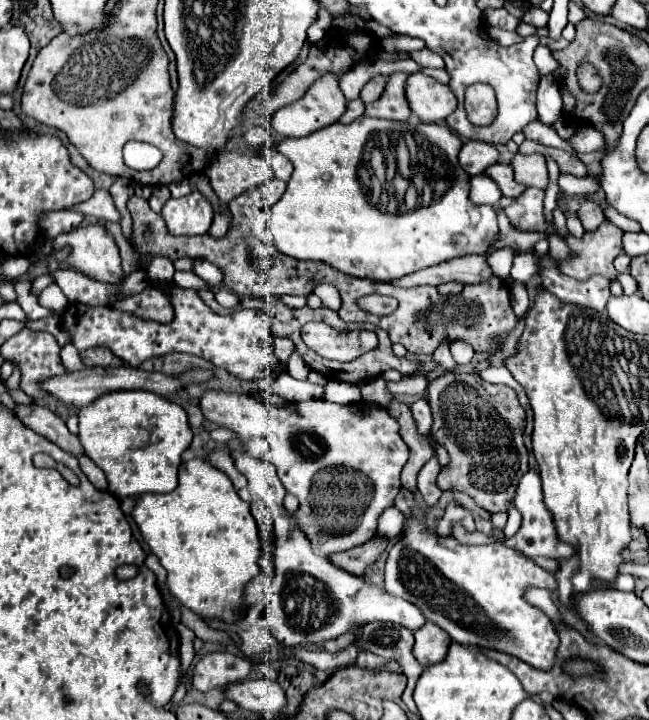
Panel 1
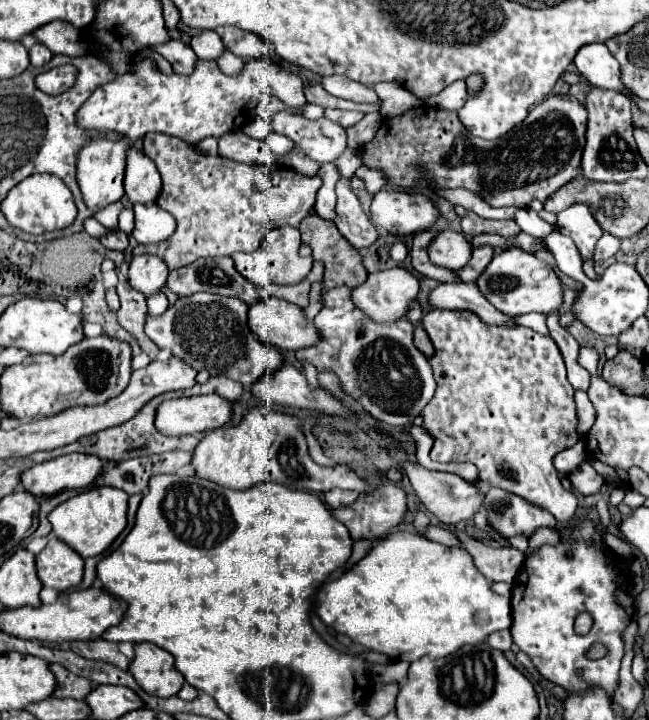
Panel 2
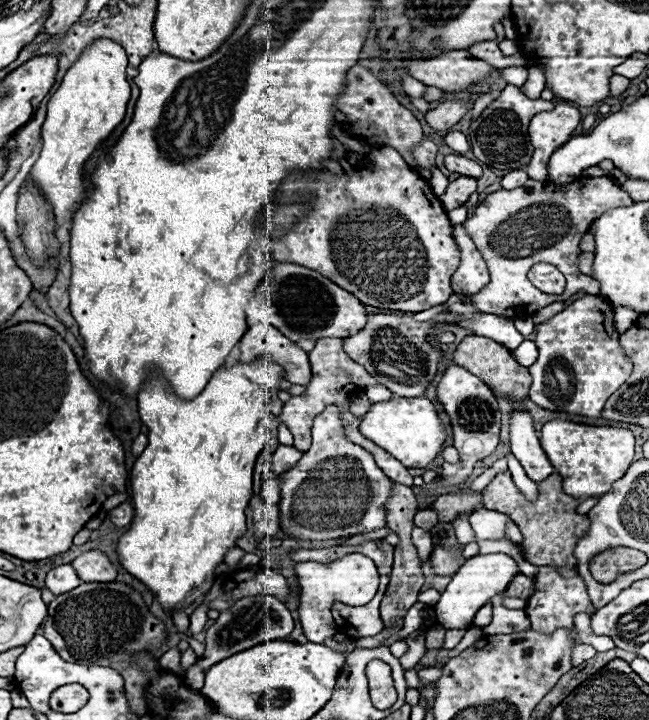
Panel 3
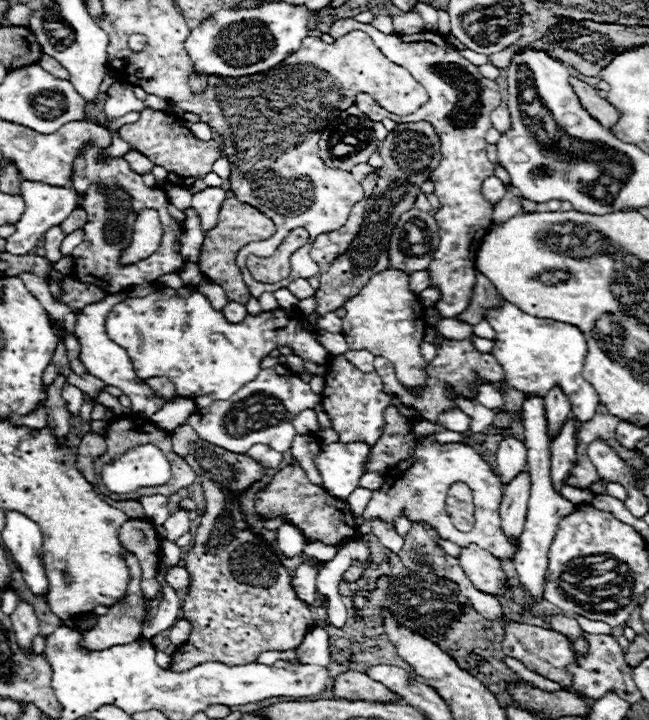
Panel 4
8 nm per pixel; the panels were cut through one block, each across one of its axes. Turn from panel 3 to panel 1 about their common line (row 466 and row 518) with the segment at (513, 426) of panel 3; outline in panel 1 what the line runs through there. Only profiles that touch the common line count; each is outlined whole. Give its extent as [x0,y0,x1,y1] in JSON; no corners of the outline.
[504,468,576,560]

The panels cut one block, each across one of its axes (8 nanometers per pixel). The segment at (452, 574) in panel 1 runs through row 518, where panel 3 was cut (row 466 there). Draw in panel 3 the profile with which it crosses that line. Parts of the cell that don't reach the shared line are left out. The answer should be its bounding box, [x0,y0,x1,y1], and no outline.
[360,398,446,468]

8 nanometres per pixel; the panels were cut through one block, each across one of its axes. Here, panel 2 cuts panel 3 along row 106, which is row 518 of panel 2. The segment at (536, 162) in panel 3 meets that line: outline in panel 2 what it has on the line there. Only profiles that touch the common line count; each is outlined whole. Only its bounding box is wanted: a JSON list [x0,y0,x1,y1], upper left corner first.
[422,310,578,526]

